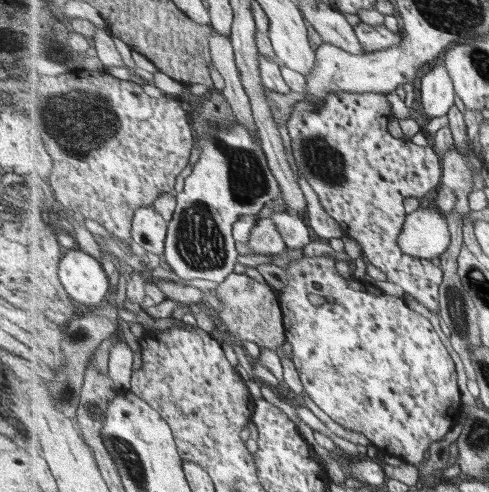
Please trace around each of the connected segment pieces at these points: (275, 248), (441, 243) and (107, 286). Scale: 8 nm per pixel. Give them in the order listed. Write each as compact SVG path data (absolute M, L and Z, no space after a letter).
M269 217L258 219L251 233L251 240L246 244L251 253L263 255L279 254L288 247L277 223Z
M419 207L408 214L398 243L411 256L427 260L441 258L452 246L447 216L437 207Z
M70 249L69 254L61 259L61 282L67 289L67 292L85 308L97 307L109 301L112 295L112 282L97 257L91 256L88 252L81 249Z

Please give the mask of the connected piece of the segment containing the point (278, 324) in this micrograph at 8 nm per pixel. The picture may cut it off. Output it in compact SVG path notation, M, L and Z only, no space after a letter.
M232 273L225 282L218 284L215 291L217 296L212 306L213 313L219 326L237 342L255 342L261 350L275 350L286 342L281 301L277 292L267 283L257 282L244 273Z

